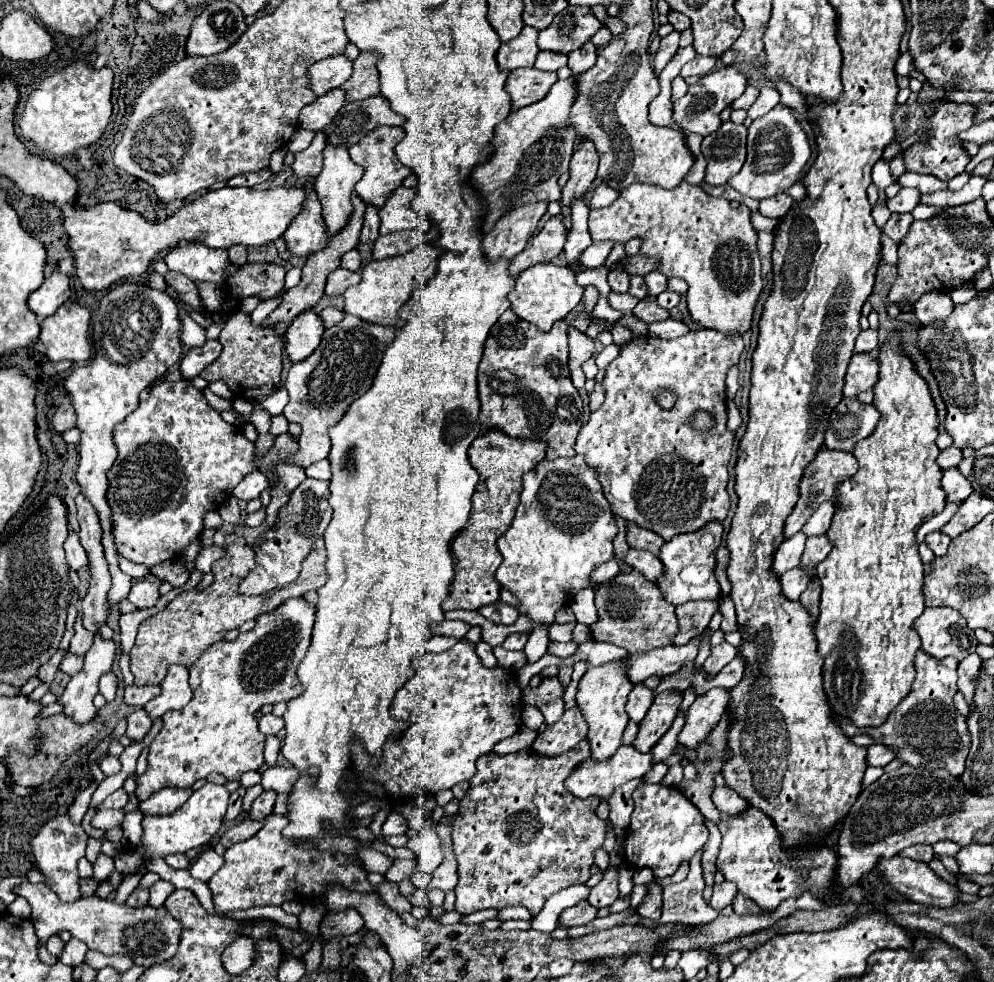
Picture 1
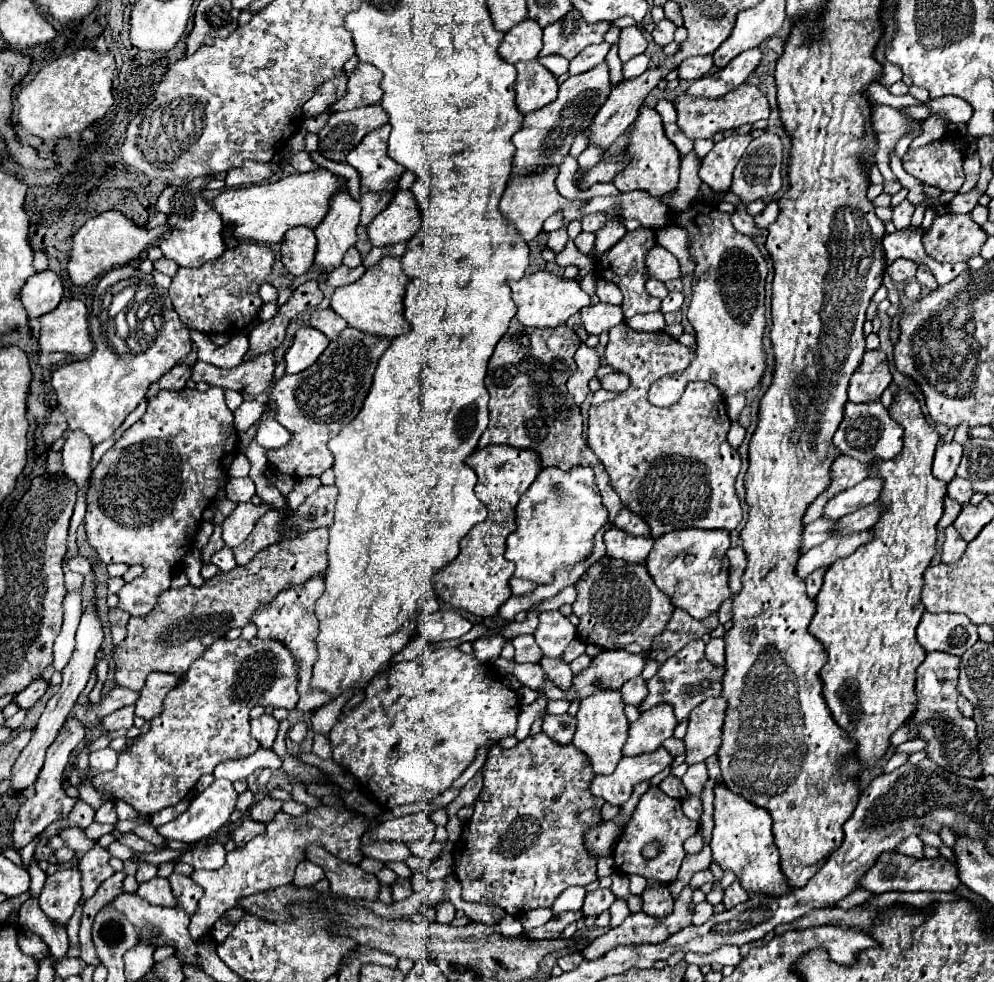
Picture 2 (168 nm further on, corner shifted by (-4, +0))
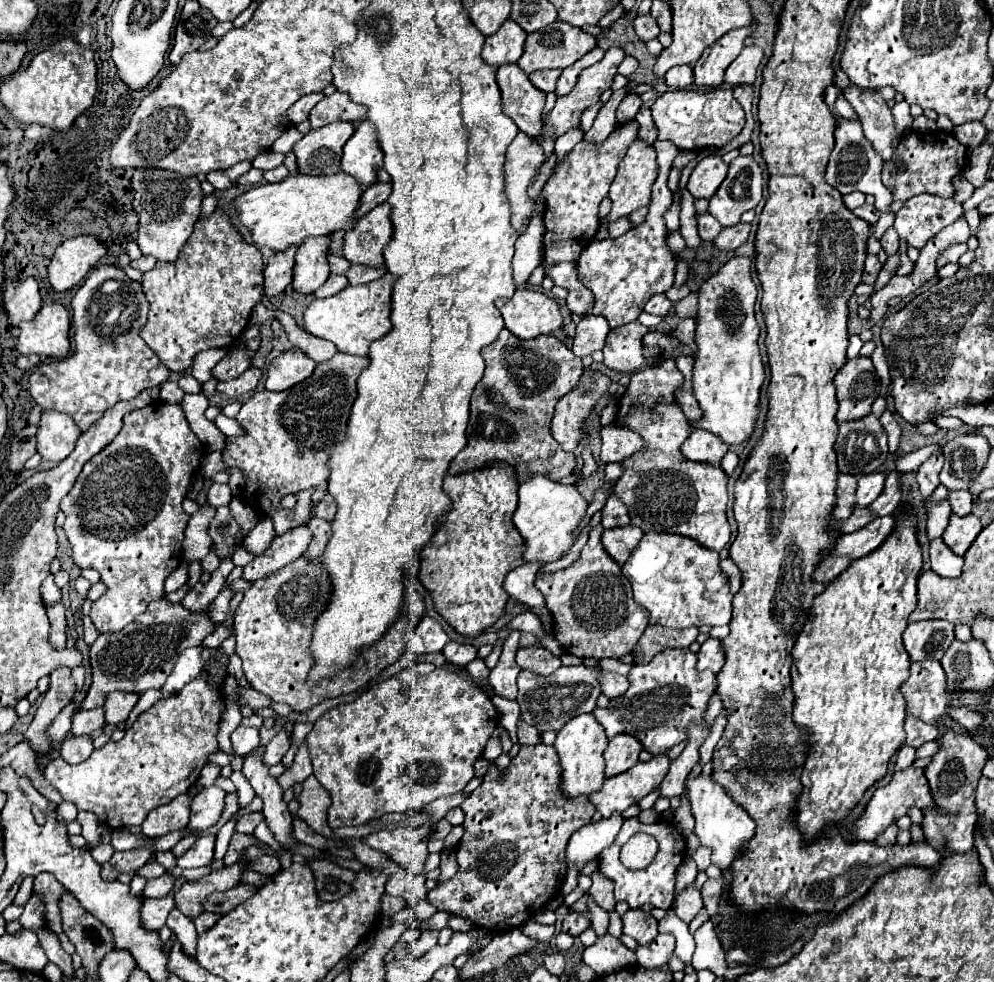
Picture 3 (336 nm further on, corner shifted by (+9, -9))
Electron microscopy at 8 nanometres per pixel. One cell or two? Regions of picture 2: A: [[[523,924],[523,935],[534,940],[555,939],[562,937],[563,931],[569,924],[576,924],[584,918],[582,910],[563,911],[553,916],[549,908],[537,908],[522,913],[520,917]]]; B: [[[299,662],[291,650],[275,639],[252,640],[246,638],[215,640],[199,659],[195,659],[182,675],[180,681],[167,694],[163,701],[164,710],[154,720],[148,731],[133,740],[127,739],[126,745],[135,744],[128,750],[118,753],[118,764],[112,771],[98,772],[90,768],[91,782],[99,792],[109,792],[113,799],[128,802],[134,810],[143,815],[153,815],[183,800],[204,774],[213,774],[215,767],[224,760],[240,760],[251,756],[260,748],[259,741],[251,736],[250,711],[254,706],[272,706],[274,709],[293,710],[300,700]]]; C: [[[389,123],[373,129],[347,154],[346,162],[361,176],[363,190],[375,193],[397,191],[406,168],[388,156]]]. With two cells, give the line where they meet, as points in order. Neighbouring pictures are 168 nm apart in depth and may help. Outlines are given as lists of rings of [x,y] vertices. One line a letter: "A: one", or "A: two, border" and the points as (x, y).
A: two, border (552, 915), (541, 925), (524, 931)
B: one
C: one

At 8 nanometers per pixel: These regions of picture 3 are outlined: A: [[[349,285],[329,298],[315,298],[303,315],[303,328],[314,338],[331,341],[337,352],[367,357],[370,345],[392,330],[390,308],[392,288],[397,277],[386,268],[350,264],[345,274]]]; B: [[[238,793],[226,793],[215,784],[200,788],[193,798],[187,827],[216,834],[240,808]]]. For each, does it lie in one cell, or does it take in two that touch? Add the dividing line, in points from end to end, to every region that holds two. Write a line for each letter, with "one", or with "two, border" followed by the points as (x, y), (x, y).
A: two, border (386, 272), (374, 280), (357, 285), (349, 285)
B: two, border (227, 793), (224, 797), (224, 805), (219, 818), (205, 832)

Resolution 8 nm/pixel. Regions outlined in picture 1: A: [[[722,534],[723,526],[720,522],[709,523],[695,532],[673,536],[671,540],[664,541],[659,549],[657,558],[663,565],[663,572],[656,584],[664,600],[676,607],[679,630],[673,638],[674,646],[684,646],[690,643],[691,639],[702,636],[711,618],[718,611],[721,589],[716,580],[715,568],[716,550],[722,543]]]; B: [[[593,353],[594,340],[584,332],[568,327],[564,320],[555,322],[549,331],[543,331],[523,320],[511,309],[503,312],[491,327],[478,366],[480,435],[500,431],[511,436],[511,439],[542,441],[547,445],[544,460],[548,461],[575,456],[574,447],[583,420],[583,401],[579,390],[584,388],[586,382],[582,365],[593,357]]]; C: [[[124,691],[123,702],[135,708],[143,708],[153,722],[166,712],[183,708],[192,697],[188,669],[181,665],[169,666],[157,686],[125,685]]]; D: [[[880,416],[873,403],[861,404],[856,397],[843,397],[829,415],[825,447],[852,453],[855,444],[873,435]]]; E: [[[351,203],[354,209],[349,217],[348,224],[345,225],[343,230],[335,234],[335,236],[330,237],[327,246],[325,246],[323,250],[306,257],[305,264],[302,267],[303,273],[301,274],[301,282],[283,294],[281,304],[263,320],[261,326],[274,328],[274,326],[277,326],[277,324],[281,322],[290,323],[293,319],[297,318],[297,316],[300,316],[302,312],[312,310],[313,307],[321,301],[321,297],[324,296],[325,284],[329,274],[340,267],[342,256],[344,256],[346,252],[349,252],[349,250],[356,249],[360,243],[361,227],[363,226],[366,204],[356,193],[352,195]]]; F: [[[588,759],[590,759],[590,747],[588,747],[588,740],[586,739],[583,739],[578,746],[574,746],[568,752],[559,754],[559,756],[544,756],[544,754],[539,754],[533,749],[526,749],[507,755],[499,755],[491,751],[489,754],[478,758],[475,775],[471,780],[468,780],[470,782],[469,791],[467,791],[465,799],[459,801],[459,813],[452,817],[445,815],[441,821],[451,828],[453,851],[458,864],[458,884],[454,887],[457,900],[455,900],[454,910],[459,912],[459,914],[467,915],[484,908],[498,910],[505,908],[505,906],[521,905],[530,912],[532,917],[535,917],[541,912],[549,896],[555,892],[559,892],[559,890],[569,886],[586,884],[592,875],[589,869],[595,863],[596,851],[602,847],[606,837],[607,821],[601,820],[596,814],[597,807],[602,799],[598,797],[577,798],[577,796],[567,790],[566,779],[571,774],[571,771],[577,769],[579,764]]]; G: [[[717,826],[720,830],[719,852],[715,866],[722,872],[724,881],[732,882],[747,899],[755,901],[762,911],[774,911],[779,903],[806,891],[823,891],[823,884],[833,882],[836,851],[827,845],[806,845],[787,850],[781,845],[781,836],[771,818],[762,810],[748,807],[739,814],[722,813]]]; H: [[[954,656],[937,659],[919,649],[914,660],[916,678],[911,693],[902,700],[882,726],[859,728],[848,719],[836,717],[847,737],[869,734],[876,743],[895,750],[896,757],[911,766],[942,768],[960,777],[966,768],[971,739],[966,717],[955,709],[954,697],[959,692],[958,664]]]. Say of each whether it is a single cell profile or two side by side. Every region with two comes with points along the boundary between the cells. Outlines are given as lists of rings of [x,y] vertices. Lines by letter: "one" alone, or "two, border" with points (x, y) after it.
A: two, border (717, 601), (691, 600), (676, 607)
B: two, border (568, 327), (567, 367), (570, 382), (578, 391)
C: two, border (159, 685), (159, 691), (142, 707)
D: one
E: one
F: one
G: one
H: one

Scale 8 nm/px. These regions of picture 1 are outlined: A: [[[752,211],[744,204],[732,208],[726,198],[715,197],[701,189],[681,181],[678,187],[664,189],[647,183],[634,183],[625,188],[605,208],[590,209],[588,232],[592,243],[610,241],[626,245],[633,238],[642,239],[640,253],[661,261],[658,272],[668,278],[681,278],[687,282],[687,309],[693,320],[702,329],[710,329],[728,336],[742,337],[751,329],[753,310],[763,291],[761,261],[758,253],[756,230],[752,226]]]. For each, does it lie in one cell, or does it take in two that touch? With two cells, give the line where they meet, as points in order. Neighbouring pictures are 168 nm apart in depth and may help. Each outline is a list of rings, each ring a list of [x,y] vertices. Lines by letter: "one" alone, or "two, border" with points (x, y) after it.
A: one

